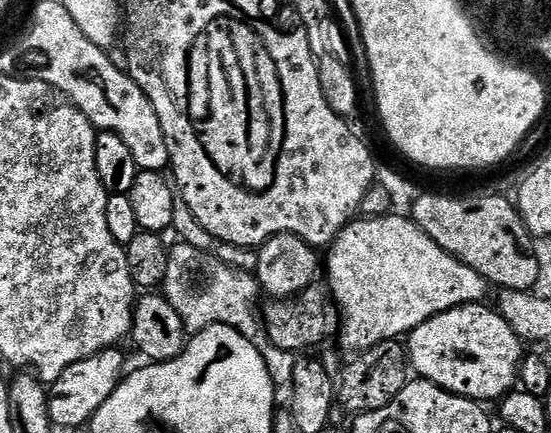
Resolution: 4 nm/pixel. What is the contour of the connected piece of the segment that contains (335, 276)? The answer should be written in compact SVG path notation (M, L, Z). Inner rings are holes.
M392 214L381 216L371 216L368 218L357 218L345 225L345 229L337 234L337 239L333 241L329 252L329 284L328 291L331 293L332 303L341 311L341 344L345 348L350 348L350 353L365 352L366 349L376 344L382 344L388 340L397 340L398 338L408 337L414 328L418 328L423 322L427 322L431 317L437 316L441 312L446 312L452 308L457 308L461 304L479 304L486 298L485 288L487 289L487 281L482 278L475 270L471 270L471 266L467 266L463 262L459 262L459 258L455 258L451 254L447 254L447 250L443 250L443 246L439 246L431 238L427 238L427 234L418 226L412 218L397 217Z

